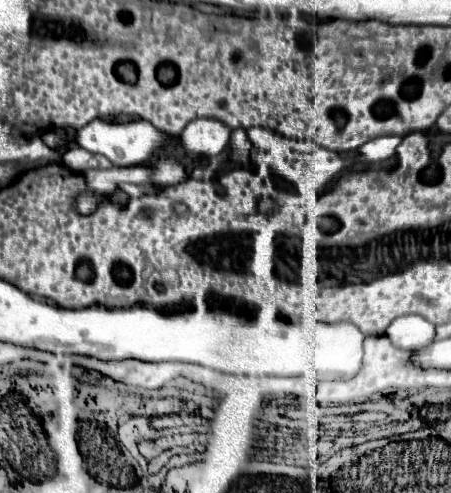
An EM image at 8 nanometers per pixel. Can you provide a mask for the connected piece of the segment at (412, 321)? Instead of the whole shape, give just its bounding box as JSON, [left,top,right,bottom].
[385,315,435,351]

